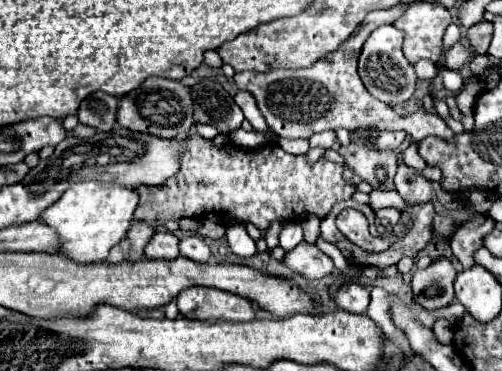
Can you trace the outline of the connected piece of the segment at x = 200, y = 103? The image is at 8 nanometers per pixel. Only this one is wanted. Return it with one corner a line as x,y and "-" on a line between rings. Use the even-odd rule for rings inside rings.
204,79
204,83
194,85
194,119
196,123
216,123
222,133
238,129
244,121
242,109
234,99
222,89
220,83

